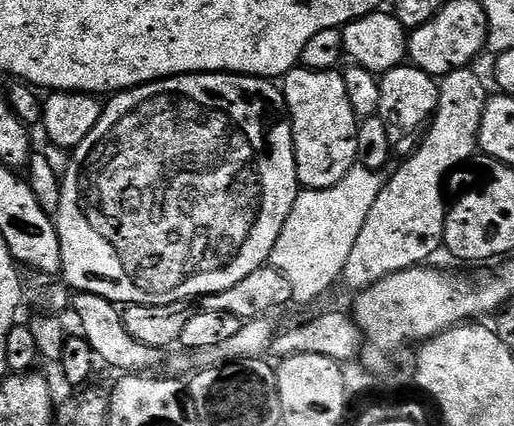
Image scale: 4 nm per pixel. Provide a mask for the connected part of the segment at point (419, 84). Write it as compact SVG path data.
M399 66L385 73L380 80L380 110L377 116L388 130L391 153L398 158L406 158L422 142L434 111L438 105L439 81L424 70L413 66Z

